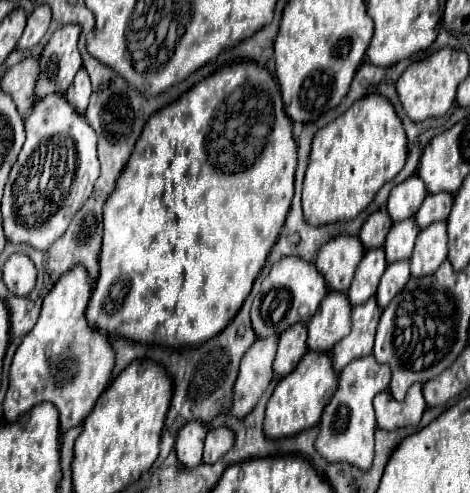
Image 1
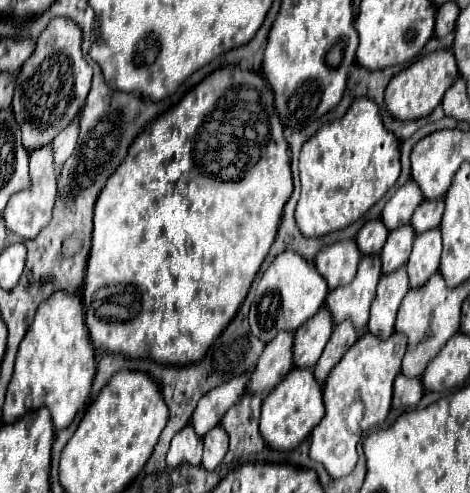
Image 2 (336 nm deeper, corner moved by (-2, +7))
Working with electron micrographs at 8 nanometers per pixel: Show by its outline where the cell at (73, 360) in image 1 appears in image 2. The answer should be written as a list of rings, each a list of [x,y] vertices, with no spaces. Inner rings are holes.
[[[55,293],[55,297],[49,297],[39,305],[39,313],[21,341],[3,405],[3,423],[19,421],[19,417],[29,411],[31,403],[33,409],[49,407],[55,429],[65,429],[85,407],[95,371],[97,363],[87,337],[81,299],[77,295],[67,297],[67,293]]]

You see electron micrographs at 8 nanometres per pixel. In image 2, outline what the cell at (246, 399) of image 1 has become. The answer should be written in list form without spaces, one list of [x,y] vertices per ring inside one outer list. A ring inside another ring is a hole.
[[[251,371],[243,373],[243,377],[233,377],[231,381],[219,385],[217,389],[207,391],[199,399],[195,413],[191,417],[191,427],[195,429],[195,433],[199,437],[203,437],[207,431],[211,431],[215,425],[219,425],[223,415],[227,413],[227,409],[231,405],[235,405],[235,401],[239,401],[239,397],[245,393],[249,375],[251,375]]]

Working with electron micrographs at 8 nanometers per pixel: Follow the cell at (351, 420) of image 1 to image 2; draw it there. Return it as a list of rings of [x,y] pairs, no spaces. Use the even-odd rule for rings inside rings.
[[[365,333],[335,365],[323,387],[325,417],[311,433],[309,457],[319,461],[331,477],[343,477],[353,471],[357,463],[357,443],[363,435],[385,421],[391,409],[393,381],[401,371],[401,359],[407,351],[407,337],[393,333],[387,341]]]

